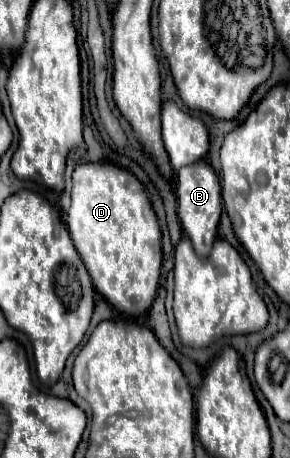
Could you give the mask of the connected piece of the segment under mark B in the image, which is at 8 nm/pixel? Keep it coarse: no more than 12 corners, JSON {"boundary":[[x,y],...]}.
{"boundary":[[207,161],[177,171],[177,215],[201,257],[217,237],[221,181]]}

